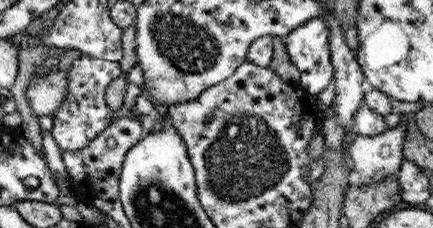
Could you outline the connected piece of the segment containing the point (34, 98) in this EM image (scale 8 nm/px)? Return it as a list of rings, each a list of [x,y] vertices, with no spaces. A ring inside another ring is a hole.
[[[56,68],[55,72],[49,72],[49,74],[37,76],[37,73],[39,70],[36,69],[31,75],[29,87],[25,91],[29,107],[38,117],[41,115],[54,116],[68,97],[68,73]]]

